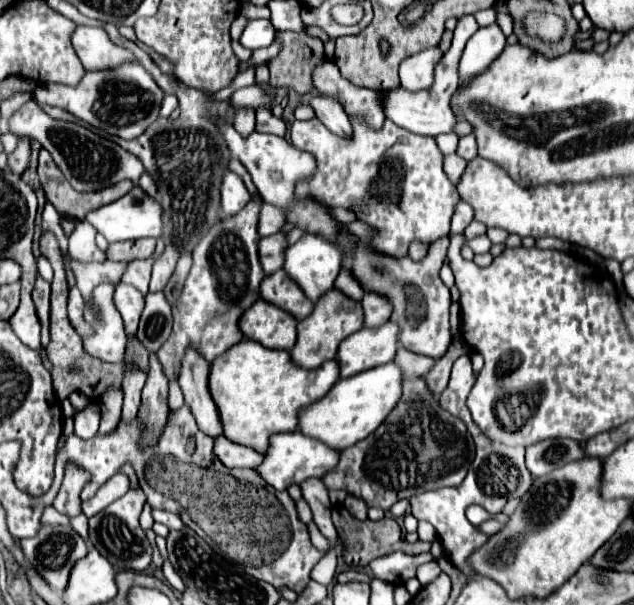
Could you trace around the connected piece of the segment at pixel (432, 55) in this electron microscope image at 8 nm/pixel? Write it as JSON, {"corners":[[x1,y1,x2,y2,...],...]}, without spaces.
{"corners":[[439,48,423,50,421,54,409,56,401,62,401,86,407,92,429,90,435,80,435,66,439,64,443,52]]}

